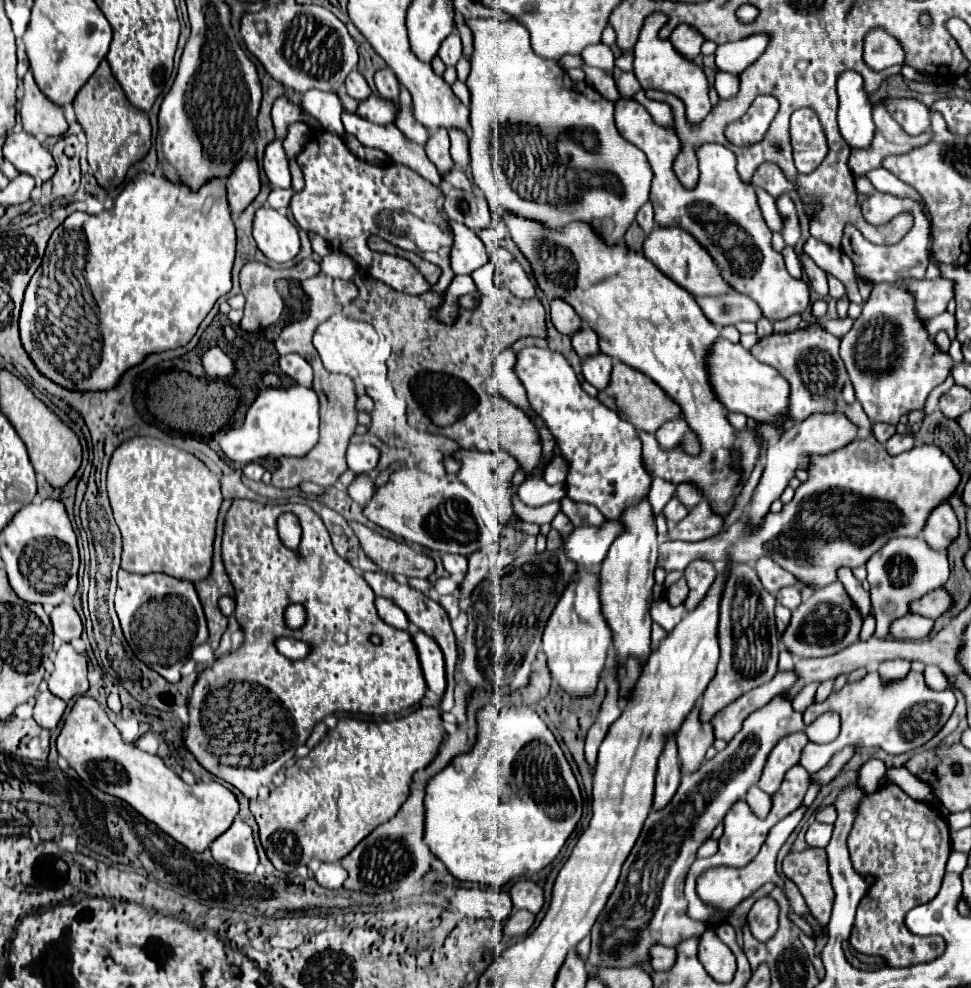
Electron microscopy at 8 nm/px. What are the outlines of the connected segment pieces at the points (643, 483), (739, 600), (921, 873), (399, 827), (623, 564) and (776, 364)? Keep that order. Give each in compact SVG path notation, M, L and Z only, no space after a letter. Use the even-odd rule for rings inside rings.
M535 346L523 348L517 354L515 372L517 372L517 376L521 376L521 382L527 390L527 398L529 398L531 408L535 410L537 416L543 418L545 426L549 428L549 432L557 440L561 456L569 464L565 486L567 486L567 496L573 502L591 504L607 520L617 520L627 506L635 504L637 500L641 500L649 492L651 476L647 470L643 470L641 440L639 440L637 430L633 428L633 424L621 420L613 410L599 404L599 400L585 394L585 390L579 386L579 380L573 372L573 368L569 366L569 362L559 352L553 352L549 348L543 350L543 348L535 348Z
M733 564L727 574L721 606L719 606L719 648L721 658L715 678L709 682L701 696L701 720L713 720L713 716L743 696L745 692L769 682L777 674L779 640L775 630L775 598L761 588L761 580L755 568L747 564ZM731 602L733 602L733 628L731 628Z
M885 782L883 788L867 794L857 806L847 848L853 868L865 878L873 876L873 884L857 908L849 936L851 946L861 954L881 956L893 968L929 962L941 956L945 952L945 940L941 936L911 934L903 918L911 908L929 902L941 888L945 862L951 854L947 820L935 808L911 800L899 786Z
M459 724L457 730L453 734L447 734L439 754L435 756L435 760L425 766L423 770L419 770L417 774L413 774L413 782L411 782L411 794L405 800L405 804L401 806L401 810L385 824L377 826L365 840L361 840L357 844L357 848L347 854L341 864L343 868L349 872L349 878L345 880L343 888L347 890L359 890L359 892L371 892L371 894L379 894L379 892L389 892L399 888L401 884L413 884L417 880L423 878L423 874L431 868L431 860L435 858L429 848L423 842L423 796L425 796L425 784L431 776L435 776L441 768L445 768L449 764L449 760L465 750L471 748L471 744L475 742L475 736L467 730L467 724Z
M649 498L641 500L637 508L629 508L625 516L621 516L623 532L611 544L603 566L601 566L601 604L607 624L613 630L613 646L617 650L617 660L623 664L627 656L647 658L651 644L651 588L653 588L653 570L657 566L657 528L655 514L649 504Z
M813 302L811 310L815 322L811 322L803 330L795 330L791 334L771 334L761 338L749 352L763 364L773 366L779 374L789 382L789 418L791 422L805 420L813 412L829 412L835 410L835 400L841 398L841 388L847 378L847 370L843 360L839 358L839 338L829 334L819 322L827 314L827 302Z

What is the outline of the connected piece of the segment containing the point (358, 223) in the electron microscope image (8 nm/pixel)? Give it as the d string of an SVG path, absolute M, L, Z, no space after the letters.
M317 130L311 136L313 138L309 138L305 148L297 156L297 162L305 176L305 188L301 192L295 192L293 200L291 200L291 212L295 216L295 222L305 232L315 232L315 234L323 236L331 246L345 252L355 262L357 262L357 248L365 248L369 234L377 234L383 240L387 240L403 250L411 250L415 254L419 254L421 258L429 260L431 264L439 266L441 278L431 288L439 294L445 292L455 274L451 270L451 260L449 260L449 254L453 248L453 236L451 236L449 222L441 214L441 206L439 206L439 202L443 198L441 188L437 188L435 184L429 184L429 180L425 180L423 176L419 176L417 172L413 172L411 168L407 168L403 164L395 164L395 162L369 164L365 160L359 160L337 134Z

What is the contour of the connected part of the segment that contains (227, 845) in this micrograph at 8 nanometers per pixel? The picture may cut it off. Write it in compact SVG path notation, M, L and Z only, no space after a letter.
M241 818L211 844L211 854L219 864L241 874L253 874L259 864L251 828Z

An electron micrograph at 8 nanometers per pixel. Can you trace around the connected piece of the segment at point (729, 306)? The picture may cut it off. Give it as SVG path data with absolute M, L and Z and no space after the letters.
M737 292L697 298L697 304L703 310L703 314L717 328L727 326L727 324L737 324L741 320L757 322L761 318L759 306L749 296L743 296L743 294L737 294Z

